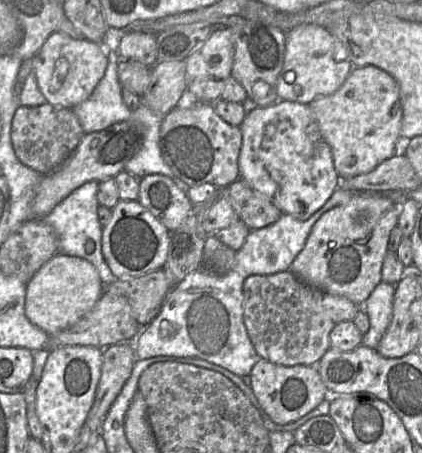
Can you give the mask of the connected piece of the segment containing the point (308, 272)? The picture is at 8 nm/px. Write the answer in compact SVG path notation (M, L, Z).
M356 192L347 203L331 208L319 218L289 270L306 285L344 297L363 309L365 301L382 281L382 266L388 252L390 233L398 226L400 206L385 193Z

